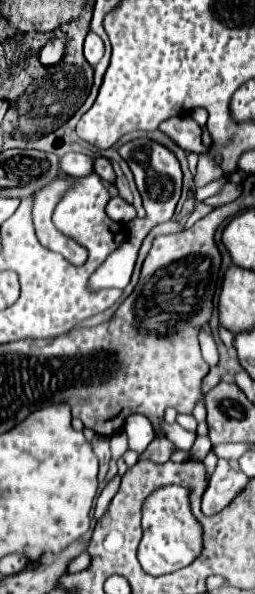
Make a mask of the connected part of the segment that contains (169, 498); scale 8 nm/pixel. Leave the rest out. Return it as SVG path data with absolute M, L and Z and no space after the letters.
M180 485L165 486L151 493L143 505L143 541L139 563L149 575L167 575L193 563L203 549L203 527L191 513L189 490Z

